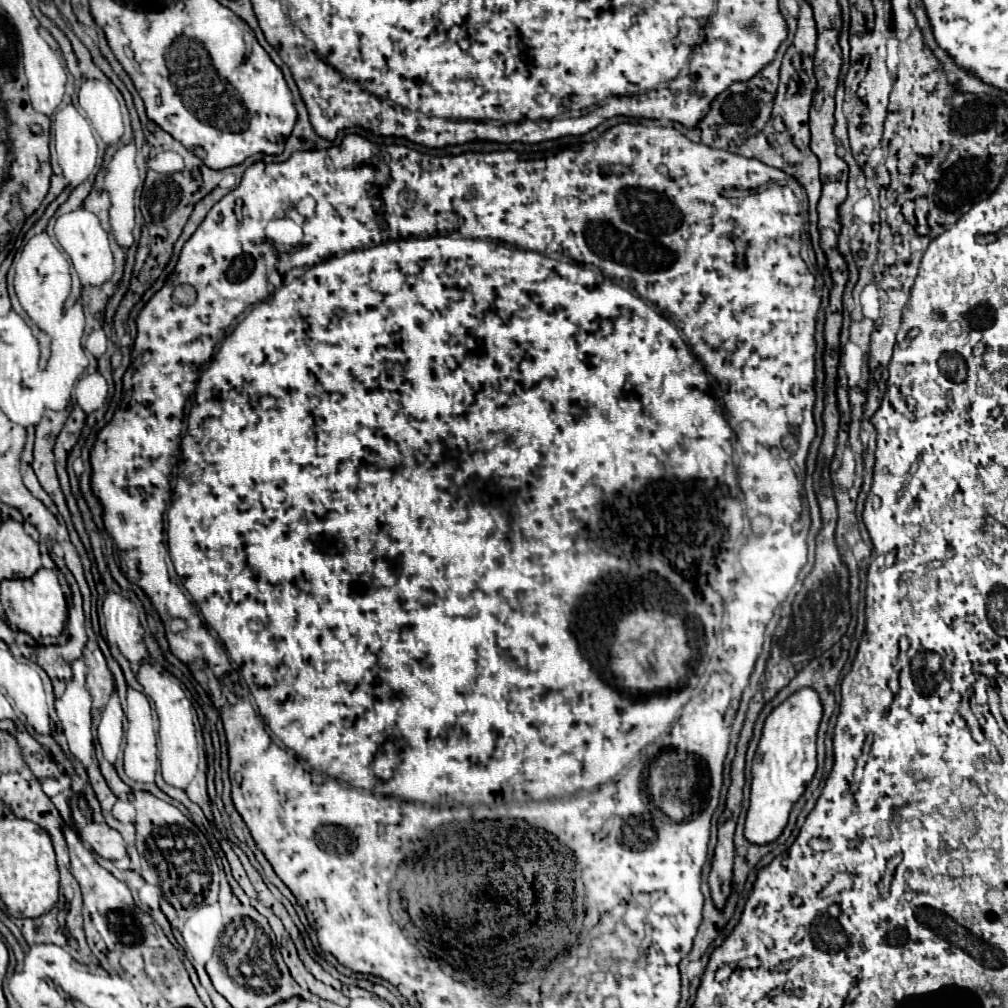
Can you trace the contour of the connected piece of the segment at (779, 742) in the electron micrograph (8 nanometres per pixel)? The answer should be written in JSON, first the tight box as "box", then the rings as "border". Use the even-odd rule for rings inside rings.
{"box":[744,688,822,844],"border":[[[810,688],[794,692],[786,704],[774,708],[766,718],[758,754],[752,764],[752,792],[744,828],[748,842],[768,844],[782,834],[790,808],[804,794],[816,772],[816,732],[820,720],[822,700],[818,700],[818,692],[810,692]]]}

